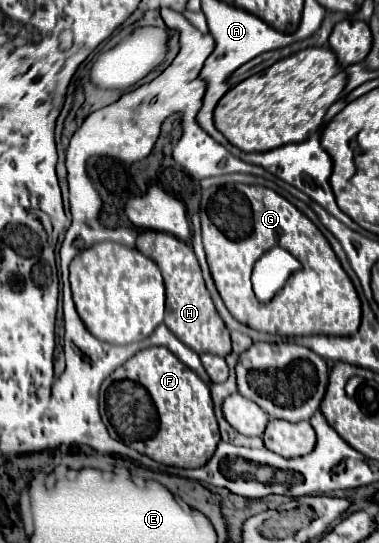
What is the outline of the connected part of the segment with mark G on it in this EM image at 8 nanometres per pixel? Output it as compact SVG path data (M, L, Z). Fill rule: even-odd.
M222 185L202 193L200 203L202 241L210 273L226 309L248 327L282 337L308 335L306 331L326 331L326 335L352 335L360 327L360 299L342 269L336 253L322 231L276 191L260 185ZM272 247L290 251L302 263L302 273L294 273L270 303L260 303L252 293L250 271L254 263Z

